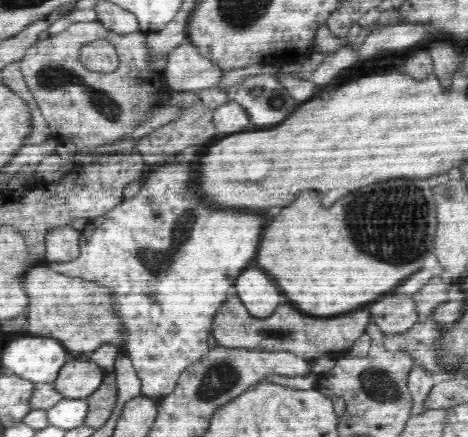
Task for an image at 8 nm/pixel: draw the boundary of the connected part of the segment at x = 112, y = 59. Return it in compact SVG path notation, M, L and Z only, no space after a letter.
M103 38L83 44L79 59L87 70L96 73L113 72L120 64L119 52L113 44Z

